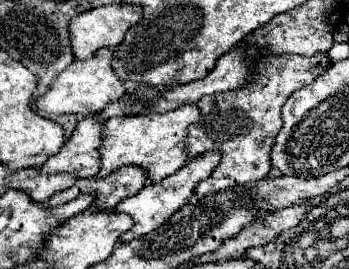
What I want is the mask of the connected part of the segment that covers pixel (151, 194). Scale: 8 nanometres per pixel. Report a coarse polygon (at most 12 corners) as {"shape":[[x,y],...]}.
{"shape":[[217,153],[187,161],[115,211],[135,223],[127,243],[163,225],[211,175]]}

